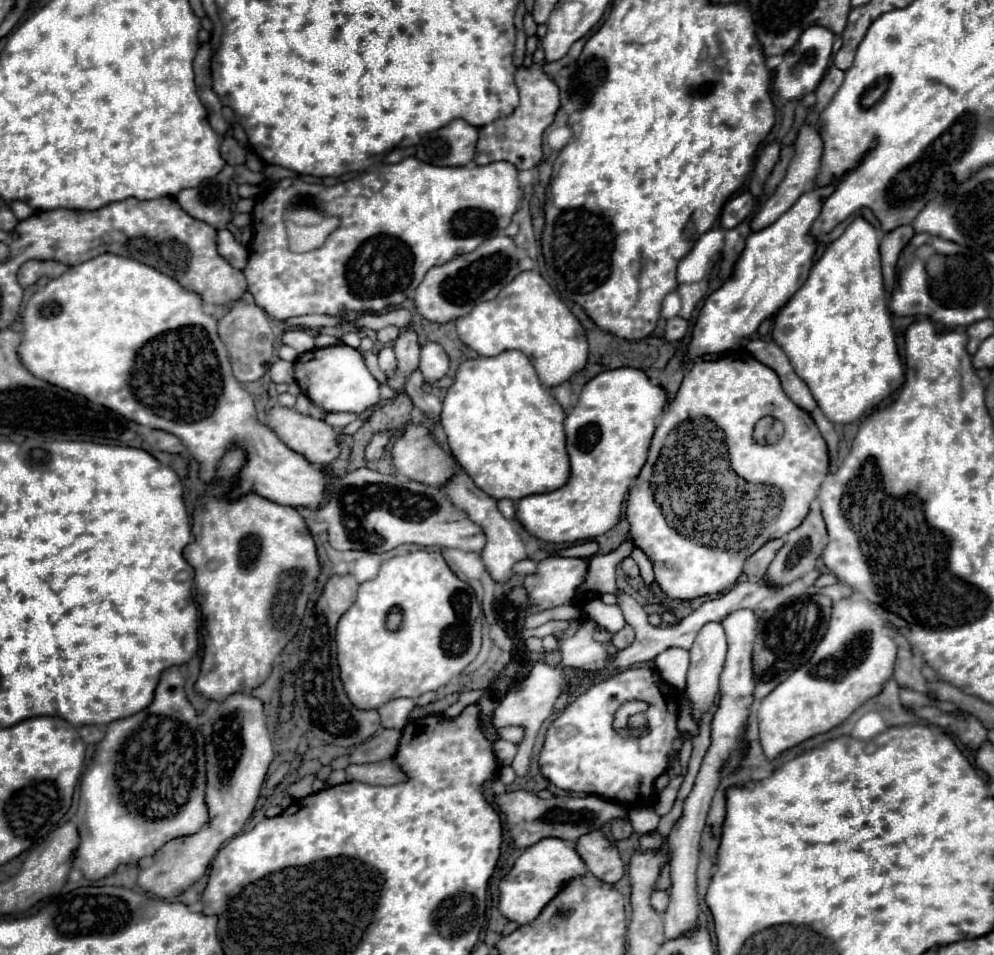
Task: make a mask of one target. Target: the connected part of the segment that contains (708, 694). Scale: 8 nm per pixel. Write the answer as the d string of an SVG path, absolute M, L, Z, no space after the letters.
M708 622L706 626L702 626L702 630L696 636L694 646L690 648L690 668L688 668L688 680L686 680L686 690L684 696L688 698L690 706L692 706L692 718L696 722L700 722L702 714L710 710L710 706L716 700L718 694L718 678L722 672L726 660L726 634L724 628L718 622Z

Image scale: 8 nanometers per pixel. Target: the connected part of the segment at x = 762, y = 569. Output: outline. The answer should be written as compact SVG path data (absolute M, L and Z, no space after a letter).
M782 538L766 542L758 552L754 552L754 554L746 560L744 572L746 572L750 578L762 578L762 576L766 574L768 566L770 566L770 562L774 560L776 552L782 548L782 544L784 544Z

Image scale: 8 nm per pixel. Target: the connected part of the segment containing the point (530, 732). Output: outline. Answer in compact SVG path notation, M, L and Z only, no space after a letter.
M538 662L532 666L530 674L522 680L522 686L518 686L518 690L512 690L510 694L506 694L506 698L502 700L502 704L494 710L492 714L492 726L494 728L502 728L502 726L520 726L524 730L524 738L518 742L518 754L512 762L512 768L518 776L524 776L528 772L528 764L530 764L530 752L534 746L534 738L542 726L542 722L552 714L552 706L558 698L558 692L562 690L562 678L568 676L574 670L562 670L560 666L552 668L546 666L544 662Z

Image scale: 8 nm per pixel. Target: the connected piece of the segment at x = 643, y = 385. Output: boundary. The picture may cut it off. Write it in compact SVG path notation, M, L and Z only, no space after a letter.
M616 368L606 370L598 376L594 376L580 392L580 398L576 406L570 410L570 414L564 420L566 430L566 450L570 456L570 478L564 486L560 486L554 492L546 494L532 494L518 500L516 506L516 522L532 536L550 544L566 544L566 542L582 542L592 540L596 536L606 534L610 528L616 526L620 518L622 502L626 500L626 494L640 474L650 438L656 428L656 418L664 410L664 390L660 386L654 386L648 376L642 370L636 368Z

